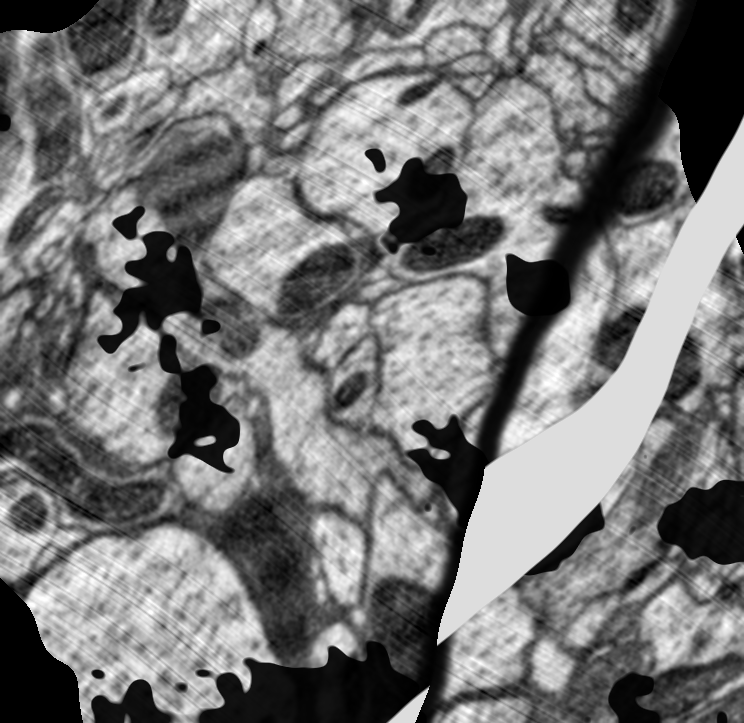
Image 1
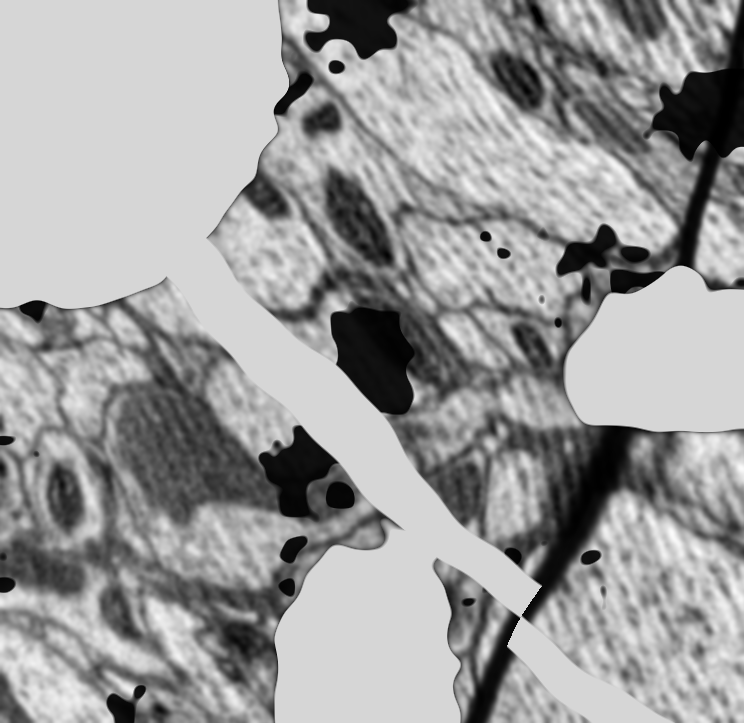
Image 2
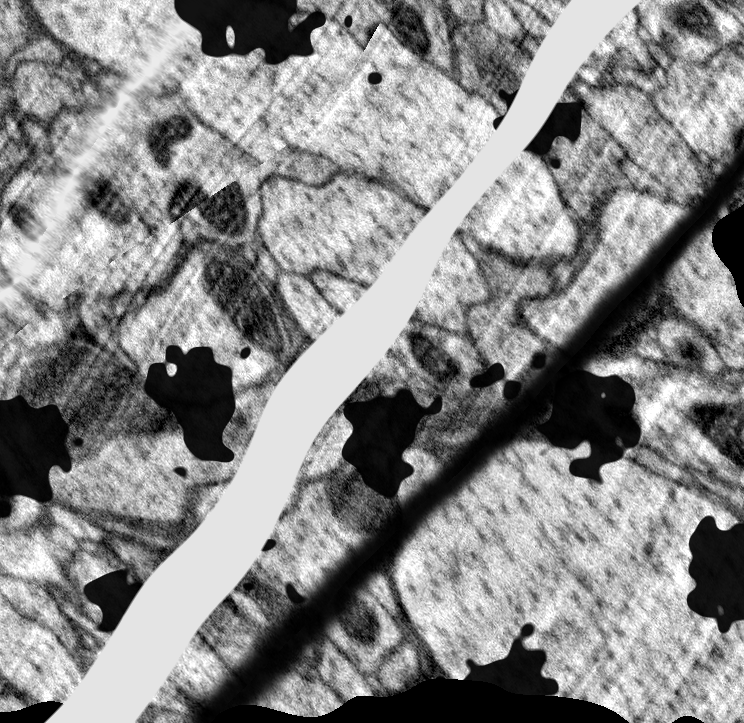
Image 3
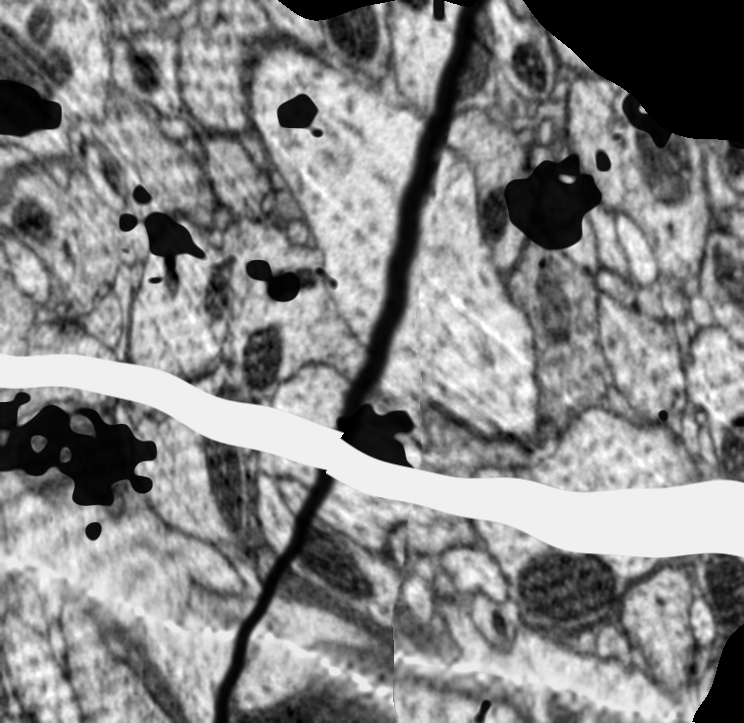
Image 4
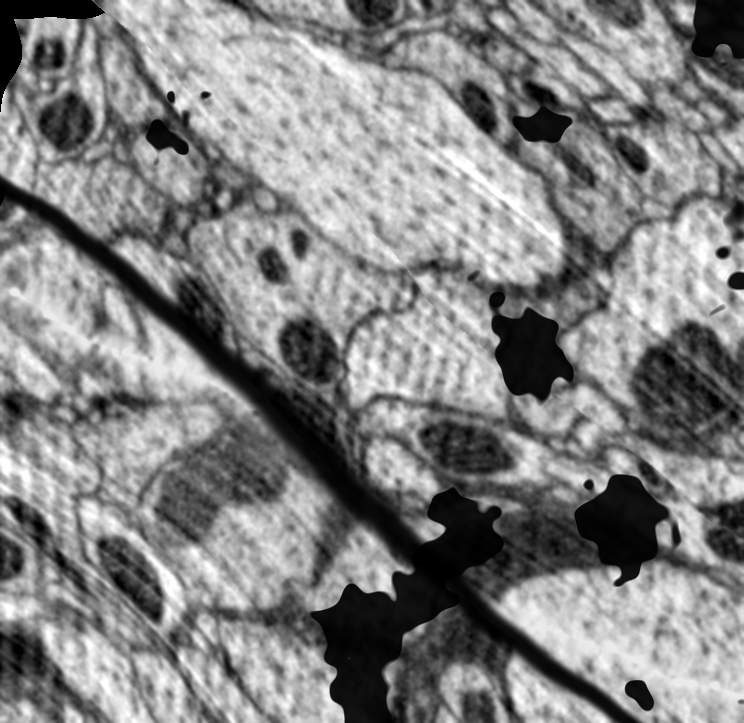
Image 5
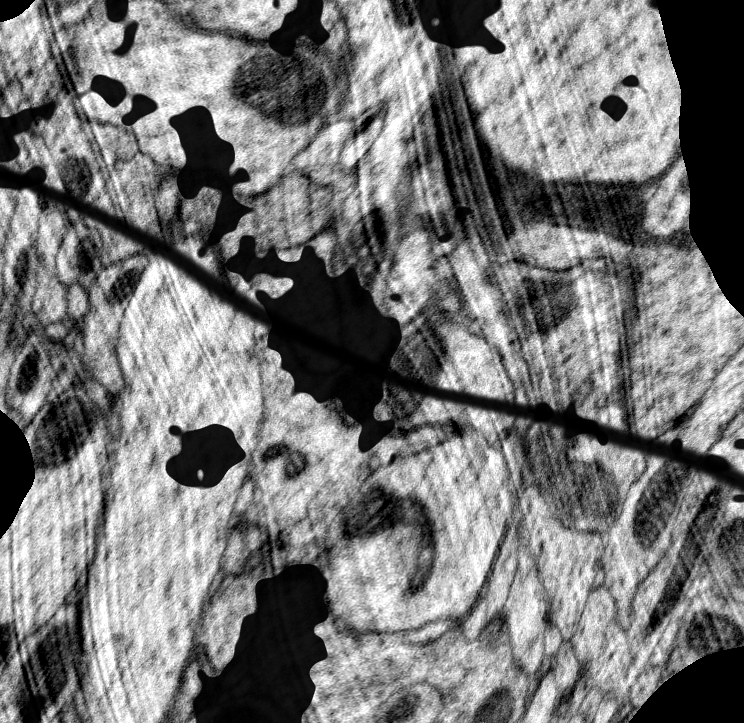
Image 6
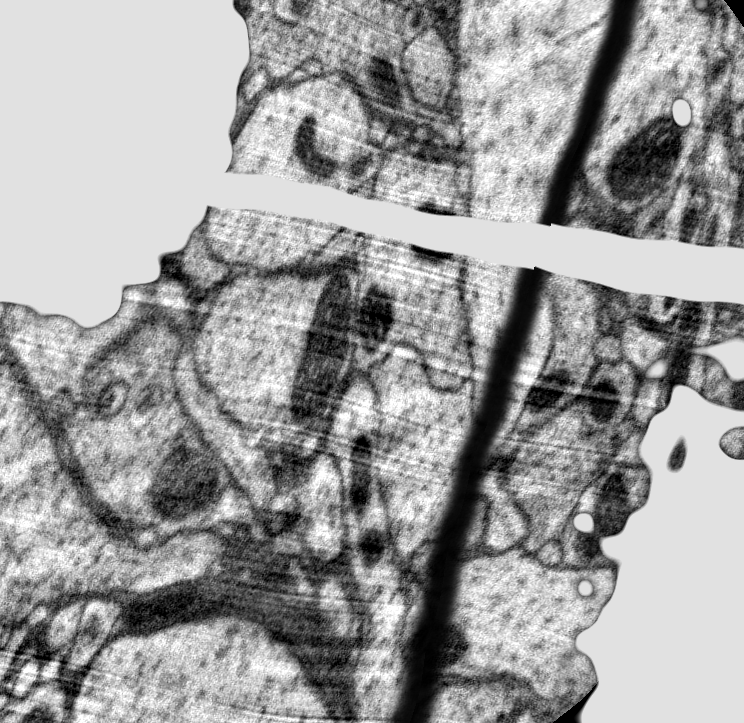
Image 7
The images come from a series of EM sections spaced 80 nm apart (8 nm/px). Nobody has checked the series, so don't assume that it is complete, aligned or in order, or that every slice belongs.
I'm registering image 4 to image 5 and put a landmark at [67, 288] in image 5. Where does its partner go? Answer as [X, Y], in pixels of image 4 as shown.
[96, 252]

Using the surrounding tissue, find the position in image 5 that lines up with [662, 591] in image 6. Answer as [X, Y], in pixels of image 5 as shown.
[61, 545]

